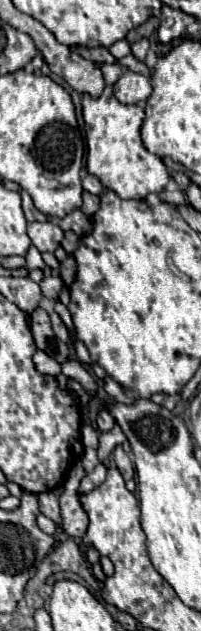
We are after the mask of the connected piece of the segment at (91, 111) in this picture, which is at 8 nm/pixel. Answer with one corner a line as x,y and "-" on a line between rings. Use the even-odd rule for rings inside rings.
106,87
98,99
84,95
82,107
84,107
84,123
86,123
84,129
86,129
86,145
88,145
88,157
86,157
88,173
96,175
106,189
118,193
122,199
144,199
148,193
160,193
166,187
166,183
170,181
170,175
168,175
168,169
162,163
162,159
158,155
152,155
142,145
140,127
144,121
144,109
140,105
122,105
114,97
112,87

